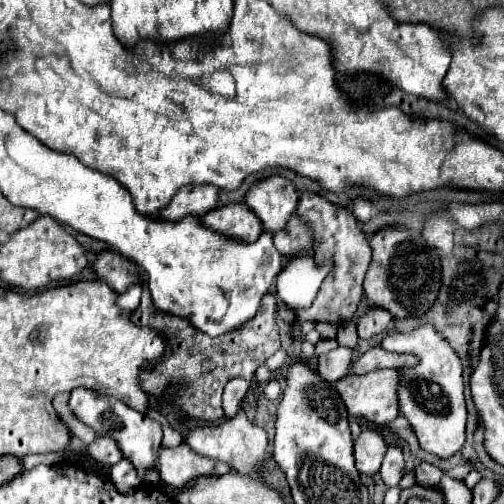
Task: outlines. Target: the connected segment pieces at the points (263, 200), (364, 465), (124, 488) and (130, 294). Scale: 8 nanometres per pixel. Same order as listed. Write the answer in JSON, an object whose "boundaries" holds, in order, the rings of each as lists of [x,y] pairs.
{"boundaries":[[[[270,176],[254,184],[246,194],[248,208],[260,218],[264,230],[278,232],[282,230],[296,206],[300,196],[296,188],[292,190],[292,182],[284,176]]],[[[362,430],[360,438],[354,442],[354,458],[358,472],[366,476],[376,476],[380,472],[386,448],[386,442],[376,430]]],[[[120,460],[110,468],[110,480],[116,484],[118,492],[122,494],[132,494],[136,488],[136,472],[130,468],[126,460]]],[[[134,286],[128,292],[124,292],[124,294],[118,296],[118,306],[122,306],[122,310],[126,314],[132,314],[138,308],[138,304],[140,304],[140,296],[142,296],[142,288]]]]}

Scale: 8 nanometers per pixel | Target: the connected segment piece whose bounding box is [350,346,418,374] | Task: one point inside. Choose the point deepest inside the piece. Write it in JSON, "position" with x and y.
{"position":[376,358]}

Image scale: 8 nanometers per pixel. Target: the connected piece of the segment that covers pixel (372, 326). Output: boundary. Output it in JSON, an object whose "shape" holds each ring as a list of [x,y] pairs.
{"shape":[[[372,308],[372,310],[370,310],[366,316],[362,316],[360,322],[358,322],[358,336],[360,336],[360,340],[370,340],[370,338],[382,334],[382,332],[388,328],[390,320],[392,320],[390,312]]]}

